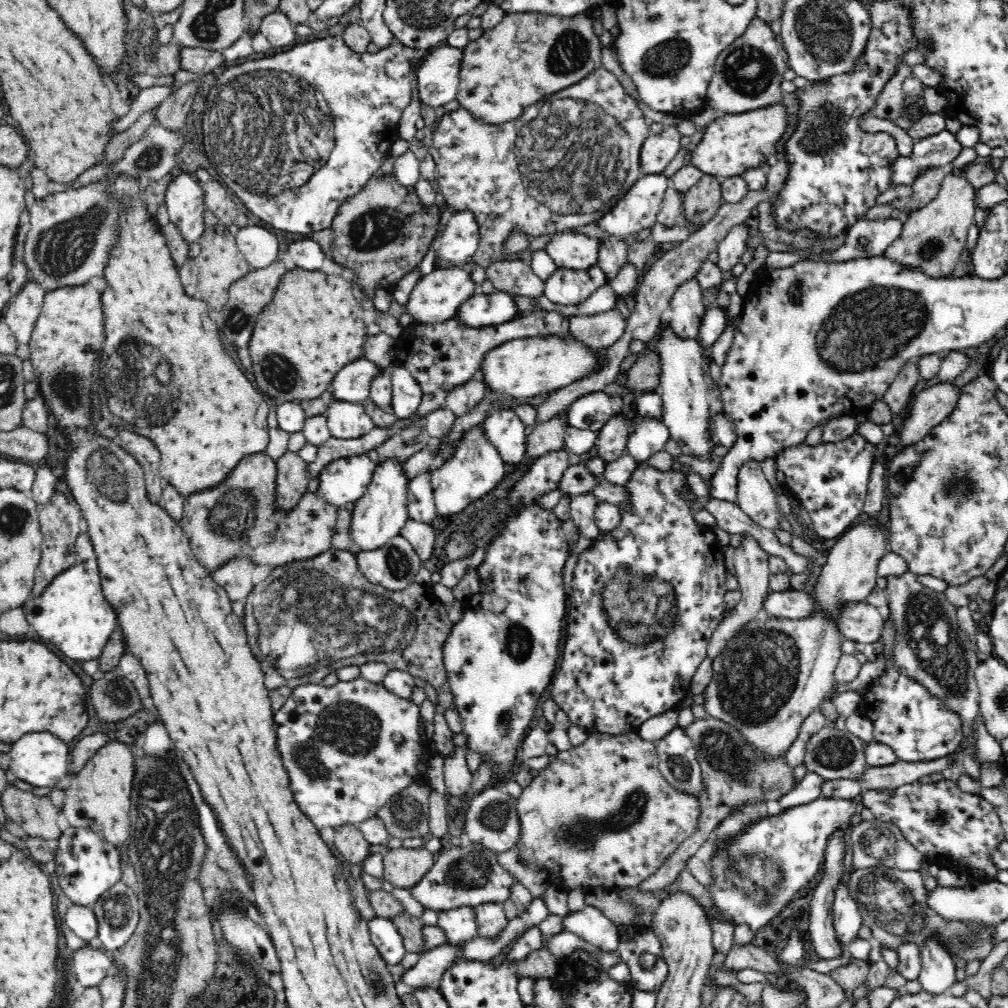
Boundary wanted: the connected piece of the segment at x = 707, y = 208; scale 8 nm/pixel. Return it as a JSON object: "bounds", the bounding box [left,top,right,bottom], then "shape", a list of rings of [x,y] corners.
{"bounds":[681,175,721,233],"shape":[[[702,175],[700,181],[683,194],[681,225],[688,222],[690,233],[696,232],[714,218],[720,208],[721,181],[713,176]]]}

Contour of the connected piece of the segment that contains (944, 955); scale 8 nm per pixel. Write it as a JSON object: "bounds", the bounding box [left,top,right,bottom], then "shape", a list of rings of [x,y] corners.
{"bounds":[917,939,956,995],"shape":[[[929,939],[920,947],[921,971],[917,976],[922,991],[938,995],[950,993],[956,984],[956,965],[946,951],[946,945],[938,939]]]}

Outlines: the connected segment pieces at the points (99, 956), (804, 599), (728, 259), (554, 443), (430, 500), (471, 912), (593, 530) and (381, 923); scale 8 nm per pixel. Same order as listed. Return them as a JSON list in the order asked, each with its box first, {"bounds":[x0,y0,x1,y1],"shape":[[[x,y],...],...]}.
[{"bounds":[71,946,114,987],"shape":[[[84,946],[75,950],[71,966],[77,980],[85,987],[96,987],[114,968],[112,957],[96,946]]]},{"bounds":[762,589,816,620],"shape":[[[790,589],[784,592],[770,591],[765,596],[762,615],[800,620],[814,614],[816,599],[810,593]]]},{"bounds":[717,222,750,272],"shape":[[[742,222],[738,226],[732,226],[726,238],[720,241],[717,248],[717,267],[722,272],[732,270],[732,267],[740,262],[740,256],[747,249],[746,241],[748,238],[750,238],[748,227]]]},{"bounds":[526,417,569,460],"shape":[[[553,417],[542,425],[533,428],[527,436],[526,456],[530,460],[537,460],[549,451],[565,448],[565,431],[569,422]]]},{"bounds":[408,473,436,524],"shape":[[[430,473],[418,474],[408,482],[408,514],[412,521],[431,524],[436,520],[436,507]]]},{"bounds":[437,905,477,947],"shape":[[[463,905],[448,911],[440,911],[437,926],[446,933],[448,945],[456,947],[474,939],[477,934],[475,908]]]},{"bounds":[570,492,601,539],"shape":[[[591,492],[574,496],[570,502],[570,519],[578,528],[580,537],[586,539],[596,539],[601,535],[601,531],[597,528],[595,522],[595,508],[600,503],[592,496]]]},{"bounds":[367,917,406,964],"shape":[[[386,917],[372,918],[367,921],[369,936],[374,947],[378,949],[382,960],[387,964],[400,964],[406,953],[404,942],[391,919]]]}]

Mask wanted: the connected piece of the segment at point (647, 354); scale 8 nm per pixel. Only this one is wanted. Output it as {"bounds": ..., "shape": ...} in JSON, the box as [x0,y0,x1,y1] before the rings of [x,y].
{"bounds":[624,349,661,394],"shape":[[[643,349],[636,360],[629,362],[624,385],[636,394],[656,392],[660,375],[661,362],[657,351]]]}

